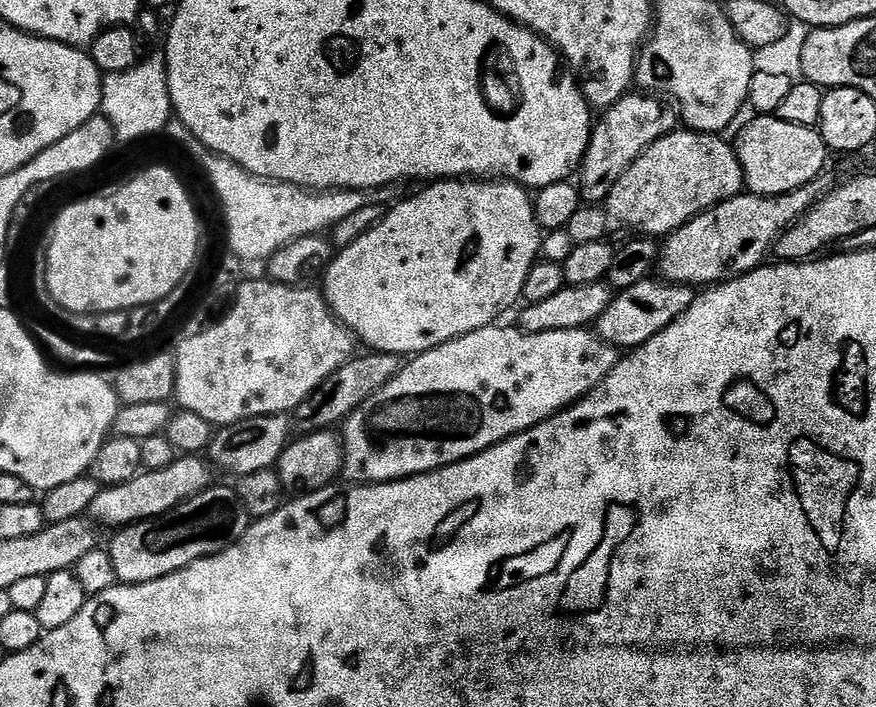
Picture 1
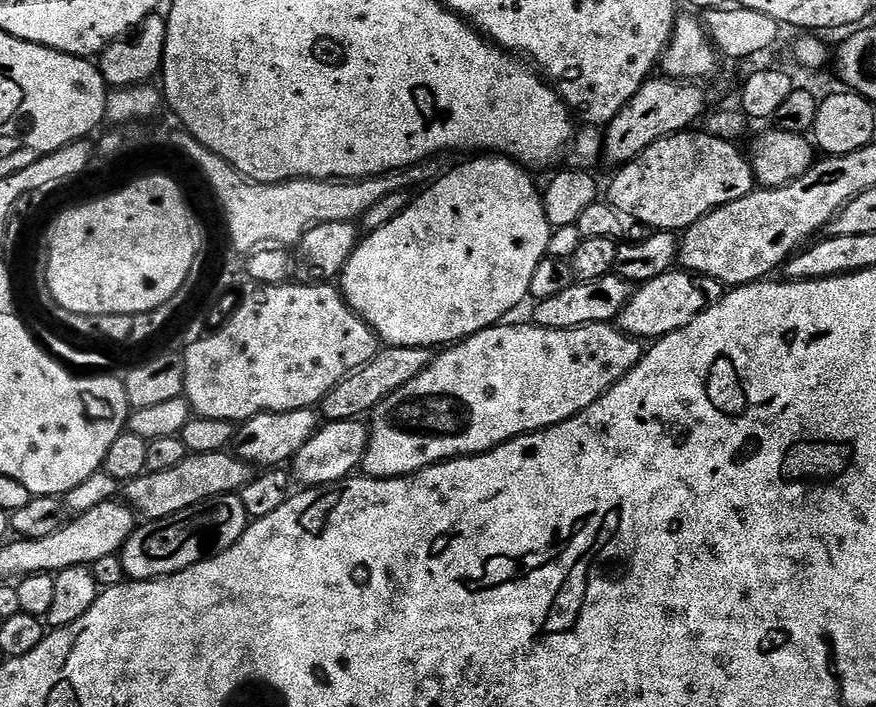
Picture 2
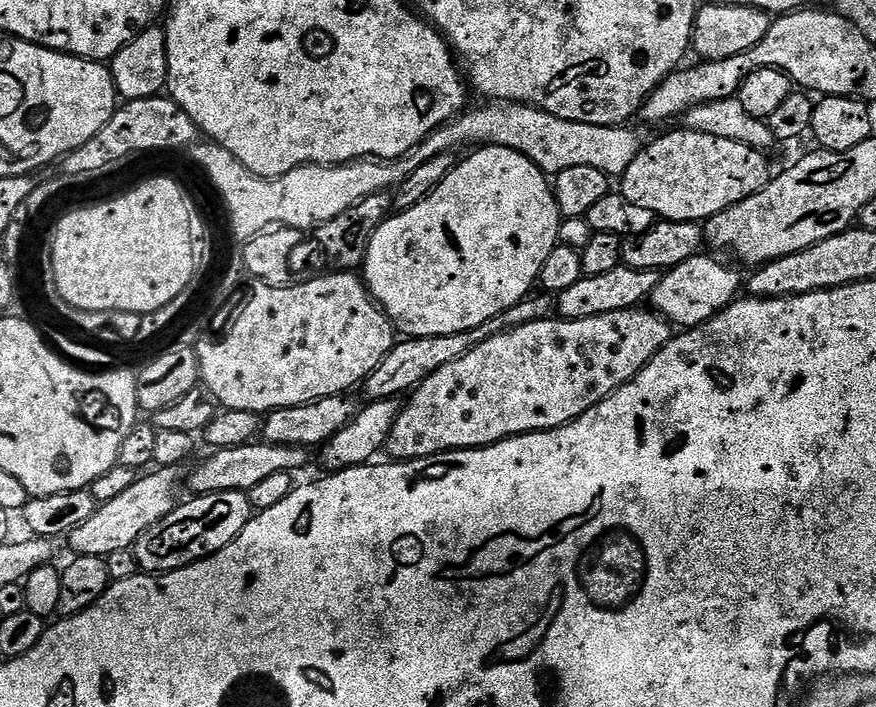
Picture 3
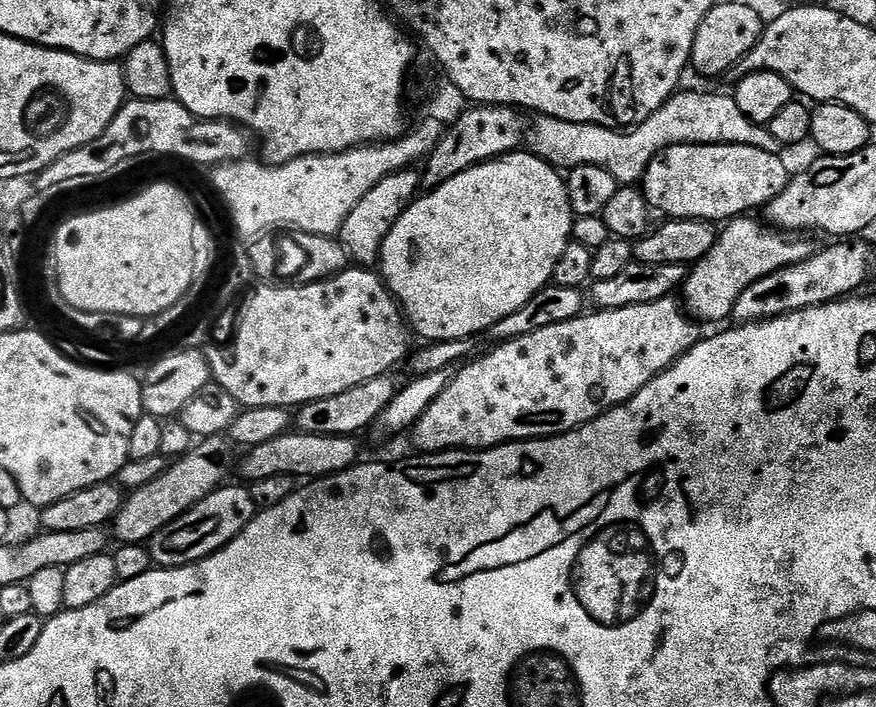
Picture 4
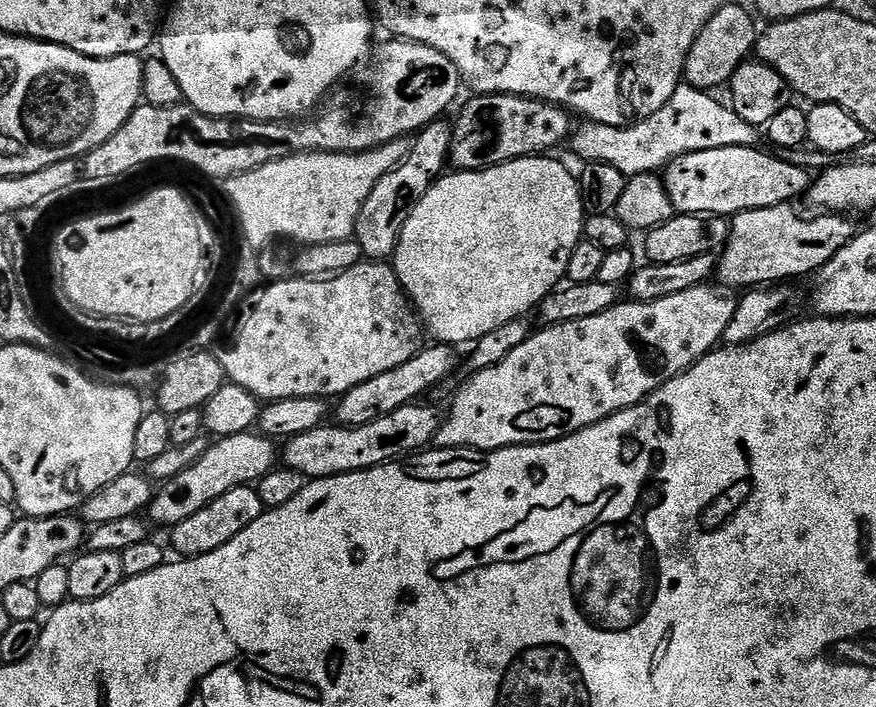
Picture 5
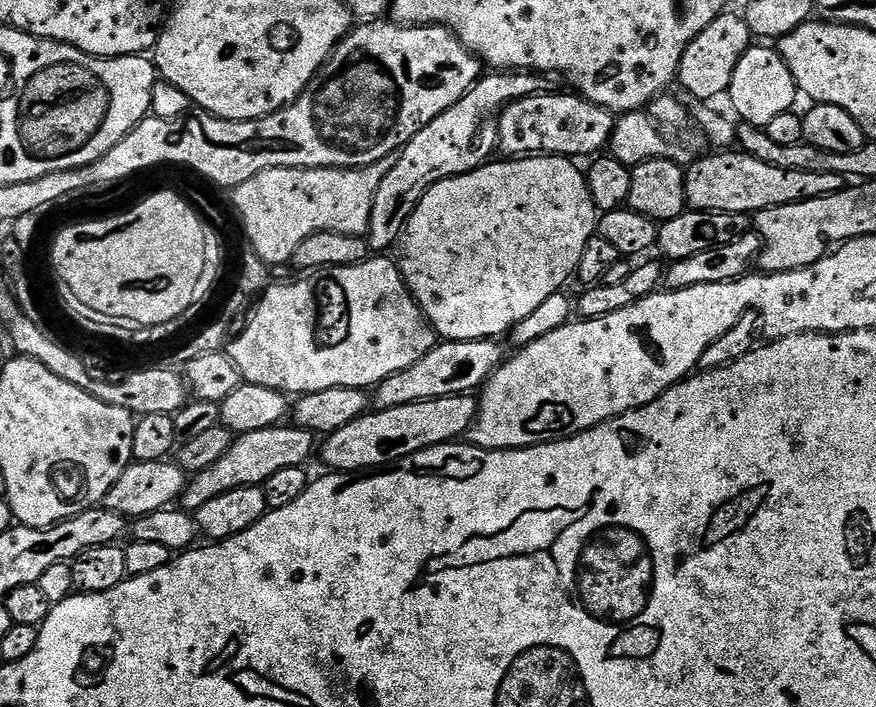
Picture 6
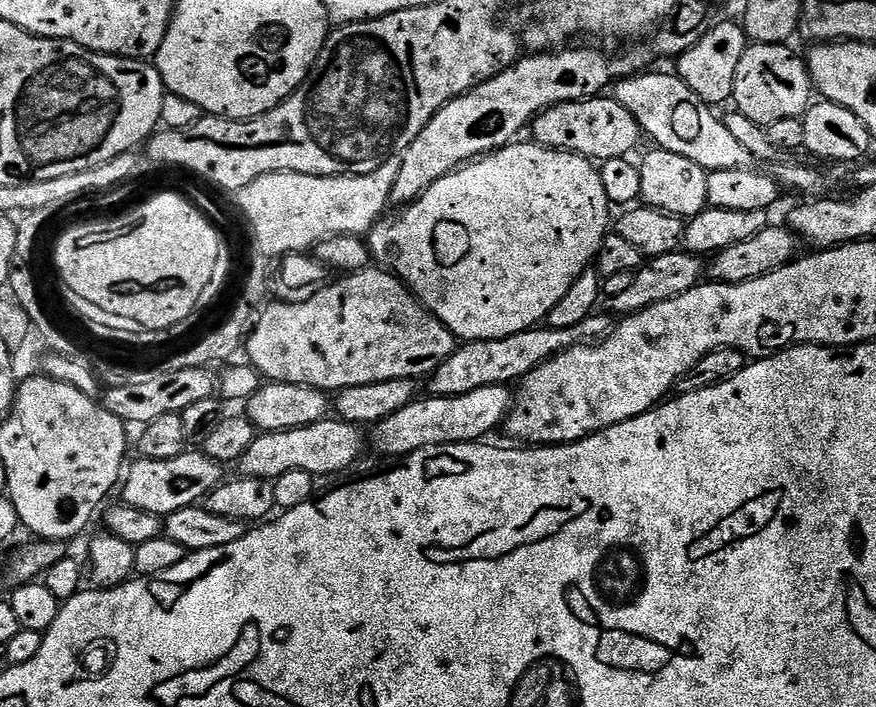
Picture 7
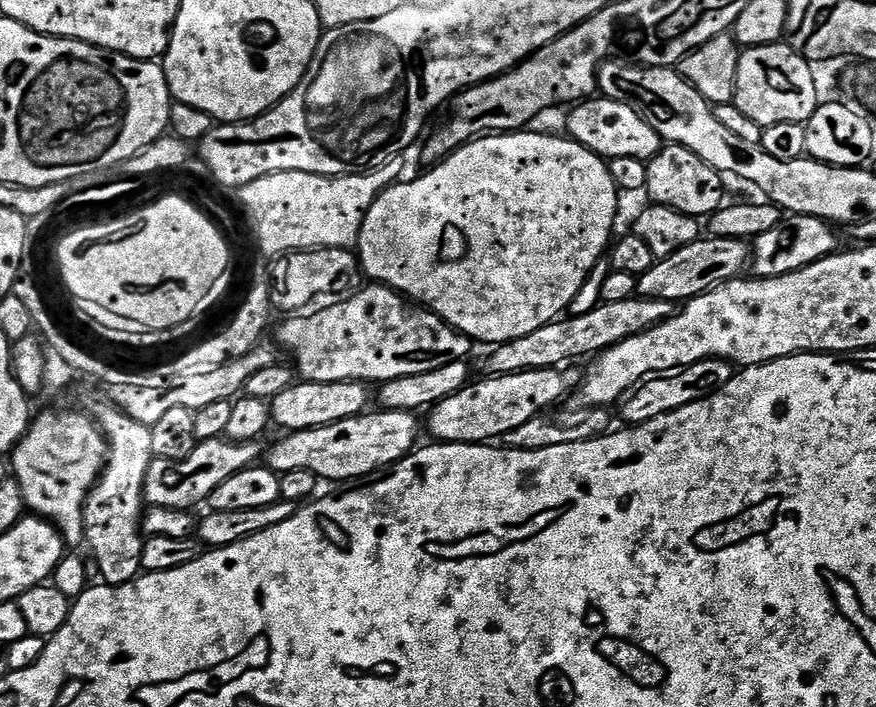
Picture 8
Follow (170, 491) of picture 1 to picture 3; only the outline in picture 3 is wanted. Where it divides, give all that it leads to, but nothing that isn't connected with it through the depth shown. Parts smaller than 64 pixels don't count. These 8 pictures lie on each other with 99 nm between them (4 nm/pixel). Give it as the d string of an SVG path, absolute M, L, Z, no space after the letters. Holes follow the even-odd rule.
M253 442L246 446L234 446L233 448L219 449L209 460L204 460L193 472L189 471L186 476L186 488L189 493L197 496L214 494L215 492L242 492L248 493L250 486L263 482L273 474L290 472L299 473L298 470L308 460L309 453L302 448L290 446L278 446Z

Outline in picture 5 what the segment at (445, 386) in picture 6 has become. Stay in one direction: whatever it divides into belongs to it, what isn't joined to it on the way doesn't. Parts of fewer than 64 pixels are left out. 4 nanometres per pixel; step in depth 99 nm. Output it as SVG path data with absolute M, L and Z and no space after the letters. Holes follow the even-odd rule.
M433 343L433 348L428 346L421 347L420 353L414 358L410 358L410 362L402 362L402 366L394 366L394 370L386 370L386 374L378 374L378 378L370 378L370 382L362 382L358 386L354 386L350 391L345 392L339 397L334 404L334 420L337 425L346 428L357 428L358 426L366 426L370 422L374 422L378 418L382 418L386 414L394 414L394 410L405 408L406 405L419 401L424 398L431 388L439 386L443 380L448 380L456 372L456 367L461 367L462 356L460 356L455 347L451 344Z

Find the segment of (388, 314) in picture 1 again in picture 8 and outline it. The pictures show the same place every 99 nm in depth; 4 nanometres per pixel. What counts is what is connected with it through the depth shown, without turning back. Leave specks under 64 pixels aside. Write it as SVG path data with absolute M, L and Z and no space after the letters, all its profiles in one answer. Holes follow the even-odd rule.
M521 130L479 137L431 165L424 170L428 172L422 173L417 180L405 179L393 184L391 188L384 189L384 193L372 203L362 222L358 261L363 275L368 275L369 281L392 288L401 296L436 313L450 327L457 328L474 342L480 343L481 340L482 343L488 344L487 346L505 344L514 338L522 338L552 320L561 319L571 309L574 298L578 290L582 290L582 282L586 282L590 270L594 270L598 260L609 251L610 241L613 239L612 227L616 224L616 207L619 206L622 196L614 178L610 178L608 161L604 157L594 154L567 135L547 136L544 132L532 131Z

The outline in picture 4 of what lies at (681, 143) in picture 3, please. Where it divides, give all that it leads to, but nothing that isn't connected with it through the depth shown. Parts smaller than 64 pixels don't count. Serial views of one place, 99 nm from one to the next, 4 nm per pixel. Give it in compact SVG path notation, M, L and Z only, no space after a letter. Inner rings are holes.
M679 144L662 150L646 166L642 181L642 191L646 202L657 213L674 220L710 220L727 222L733 218L752 214L755 208L763 209L782 190L786 190L790 171L779 155L768 154L765 150L753 146L714 145L714 144Z

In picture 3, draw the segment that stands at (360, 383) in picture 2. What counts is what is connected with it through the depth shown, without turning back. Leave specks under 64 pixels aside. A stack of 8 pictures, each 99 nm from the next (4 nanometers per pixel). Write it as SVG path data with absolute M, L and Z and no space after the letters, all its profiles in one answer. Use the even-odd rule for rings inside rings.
M543 290L533 291L524 297L522 302L510 306L498 318L490 318L490 322L482 322L482 326L474 326L474 330L462 330L462 334L442 334L441 336L414 336L397 339L392 345L390 354L378 362L378 366L364 379L362 391L364 400L394 400L404 398L417 388L423 380L430 378L434 370L442 370L442 366L450 366L450 362L458 362L458 358L466 358L474 346L482 346L490 338L503 332L514 330L518 326L526 326L535 320L547 320L553 315L554 300Z

